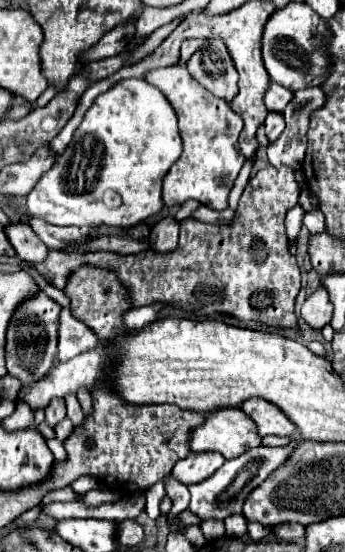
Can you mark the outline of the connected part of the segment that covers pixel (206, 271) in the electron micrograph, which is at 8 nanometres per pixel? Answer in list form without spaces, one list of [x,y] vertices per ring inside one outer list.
[[[264,168],[246,184],[236,216],[230,224],[202,224],[186,218],[180,222],[180,244],[174,252],[140,252],[120,256],[114,252],[50,252],[46,262],[34,268],[58,290],[80,266],[114,270],[128,290],[132,306],[154,302],[182,308],[196,314],[228,314],[238,320],[254,320],[270,328],[298,330],[294,302],[300,292],[300,270],[288,252],[284,216],[298,204],[298,184],[292,168]]]

